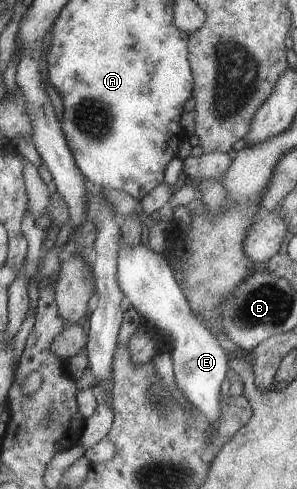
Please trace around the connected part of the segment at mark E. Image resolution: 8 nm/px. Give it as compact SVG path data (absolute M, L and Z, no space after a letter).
M124 236L118 242L118 284L127 303L139 311L143 326L152 326L172 334L172 361L174 381L189 402L209 418L209 433L215 433L215 424L222 412L222 394L228 376L227 351L220 346L211 330L192 312L182 286L172 272L167 255L140 244L126 244Z

